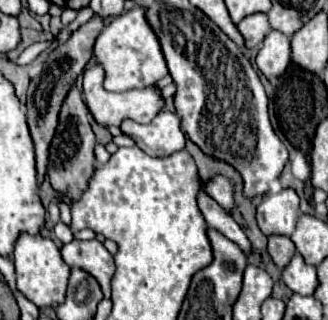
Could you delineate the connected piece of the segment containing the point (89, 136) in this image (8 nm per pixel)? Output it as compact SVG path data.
M78 86L70 88L62 110L60 110L60 124L56 128L56 136L52 140L50 146L50 164L48 164L48 178L54 186L54 190L62 196L66 196L68 200L76 200L80 198L82 190L86 188L92 172L94 172L94 132L88 120L90 112L86 108L86 102L82 100L82 92L78 90Z

